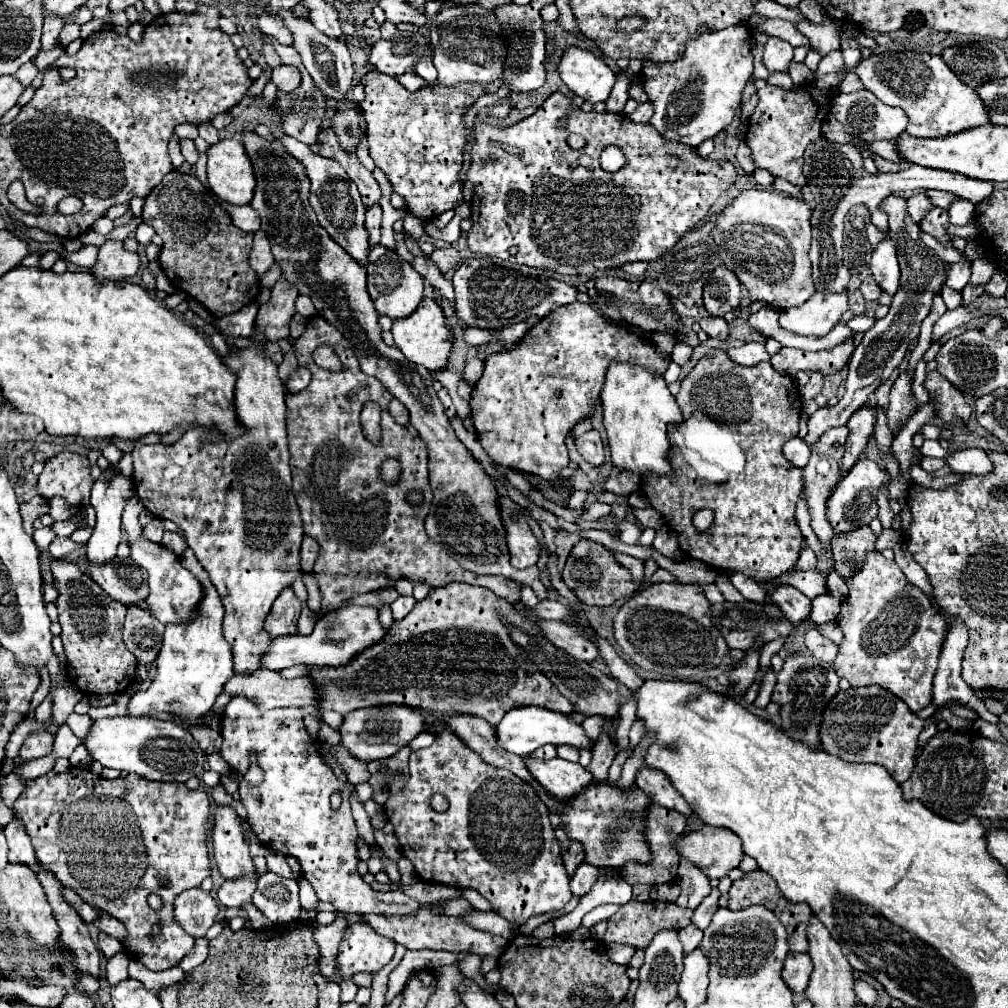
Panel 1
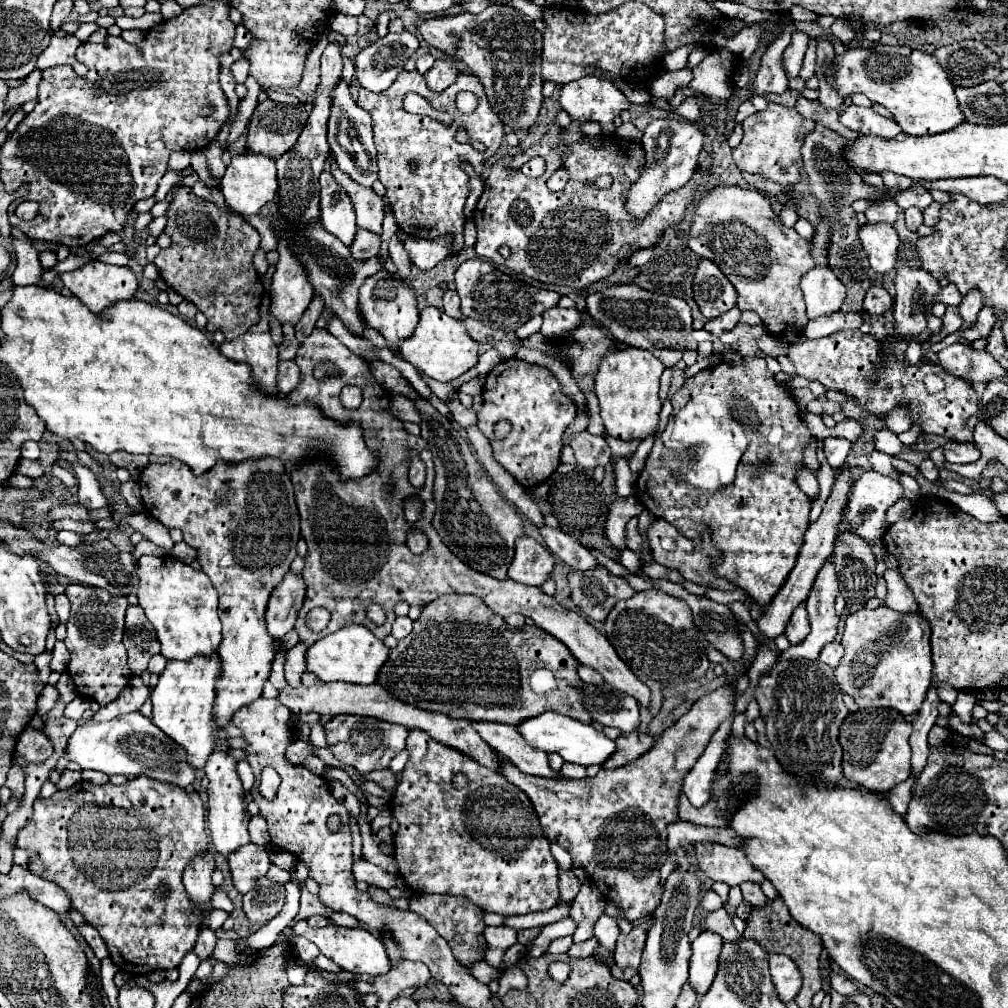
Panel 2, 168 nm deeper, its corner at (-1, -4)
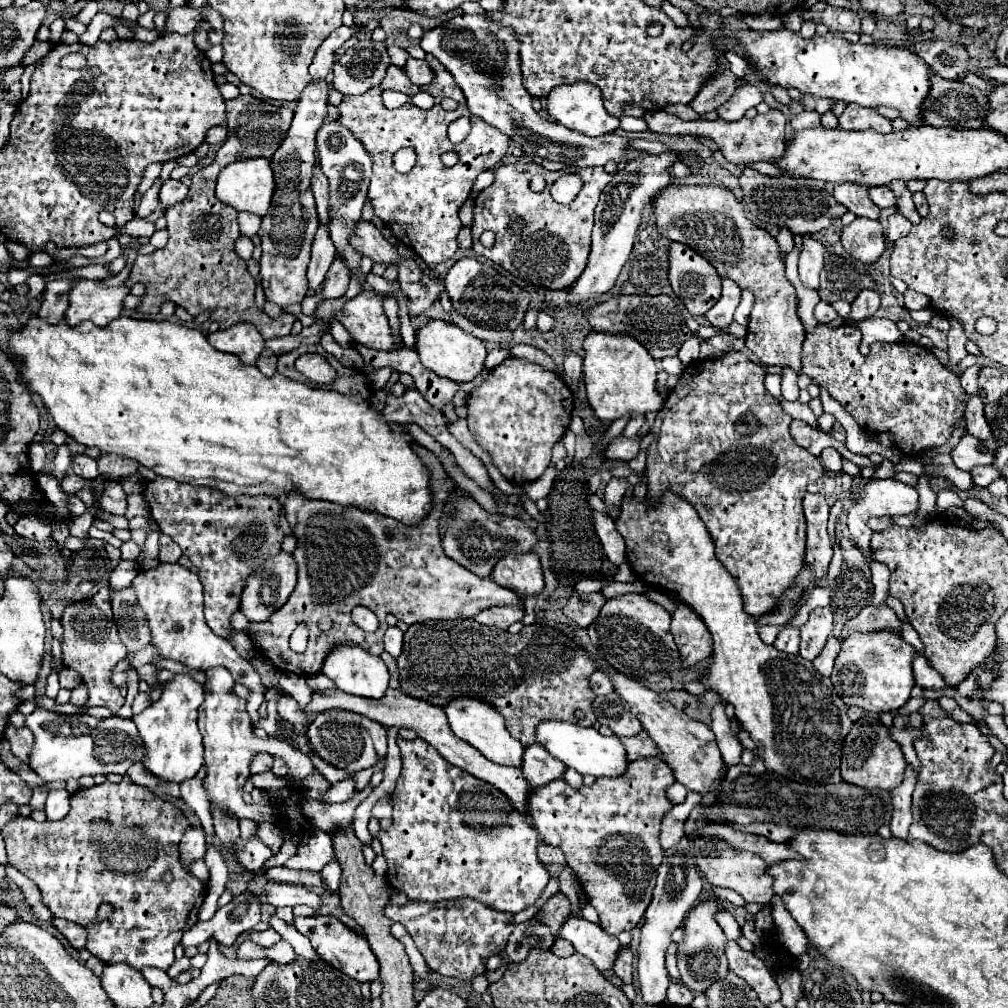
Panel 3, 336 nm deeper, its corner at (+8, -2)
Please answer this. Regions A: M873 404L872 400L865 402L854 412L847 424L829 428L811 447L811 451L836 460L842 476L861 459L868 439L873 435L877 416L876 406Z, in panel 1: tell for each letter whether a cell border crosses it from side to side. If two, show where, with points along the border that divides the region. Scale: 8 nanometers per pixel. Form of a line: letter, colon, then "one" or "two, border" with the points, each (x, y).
A: two, border (844, 425), (848, 428), (848, 434), (839, 463)

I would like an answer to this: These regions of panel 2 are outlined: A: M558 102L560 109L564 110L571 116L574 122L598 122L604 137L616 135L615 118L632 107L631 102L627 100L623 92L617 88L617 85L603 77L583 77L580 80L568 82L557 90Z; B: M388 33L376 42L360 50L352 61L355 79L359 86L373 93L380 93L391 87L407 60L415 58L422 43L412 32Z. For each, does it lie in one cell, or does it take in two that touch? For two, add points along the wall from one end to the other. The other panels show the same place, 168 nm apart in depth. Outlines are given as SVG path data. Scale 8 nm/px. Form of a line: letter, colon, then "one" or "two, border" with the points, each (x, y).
A: one
B: one

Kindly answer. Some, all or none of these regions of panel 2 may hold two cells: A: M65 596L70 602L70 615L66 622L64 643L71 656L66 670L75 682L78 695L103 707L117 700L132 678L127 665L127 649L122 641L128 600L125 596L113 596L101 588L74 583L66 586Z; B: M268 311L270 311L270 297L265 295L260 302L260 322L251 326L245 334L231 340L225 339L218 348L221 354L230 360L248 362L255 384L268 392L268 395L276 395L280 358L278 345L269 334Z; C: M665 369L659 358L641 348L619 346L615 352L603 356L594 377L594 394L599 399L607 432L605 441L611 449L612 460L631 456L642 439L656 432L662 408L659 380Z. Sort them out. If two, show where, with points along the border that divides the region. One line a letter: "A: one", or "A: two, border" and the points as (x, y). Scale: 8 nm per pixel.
A: one
B: one
C: two, border (607, 435), (621, 440), (641, 439)

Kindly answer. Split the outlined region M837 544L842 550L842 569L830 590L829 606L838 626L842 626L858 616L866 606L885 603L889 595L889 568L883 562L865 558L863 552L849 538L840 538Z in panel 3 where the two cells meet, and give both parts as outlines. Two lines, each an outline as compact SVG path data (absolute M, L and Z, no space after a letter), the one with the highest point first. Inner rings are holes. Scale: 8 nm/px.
M840 538L842 552L840 574L830 590L830 608L838 626L858 616L866 606L873 604L873 583L868 559L849 538Z
M871 558L867 563L873 583L873 603L874 605L885 603L885 599L889 595L889 568L883 562Z

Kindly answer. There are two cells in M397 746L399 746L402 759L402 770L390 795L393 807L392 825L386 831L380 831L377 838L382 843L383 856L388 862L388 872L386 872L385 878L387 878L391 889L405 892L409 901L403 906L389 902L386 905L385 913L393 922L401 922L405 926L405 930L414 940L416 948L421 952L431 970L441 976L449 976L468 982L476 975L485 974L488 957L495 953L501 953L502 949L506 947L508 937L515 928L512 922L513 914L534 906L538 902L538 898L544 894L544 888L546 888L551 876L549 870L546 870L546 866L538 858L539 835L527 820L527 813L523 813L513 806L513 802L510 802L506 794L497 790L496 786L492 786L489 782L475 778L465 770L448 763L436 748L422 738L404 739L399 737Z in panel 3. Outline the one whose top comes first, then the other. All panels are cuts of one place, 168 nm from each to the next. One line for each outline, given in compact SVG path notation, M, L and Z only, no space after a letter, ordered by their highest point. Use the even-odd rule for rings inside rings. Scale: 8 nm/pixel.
M420 737L397 739L402 770L390 795L392 825L377 835L388 862L385 878L391 889L405 892L409 900L441 902L473 898L502 913L519 913L538 902L548 884L549 870L538 858L539 835L523 813L496 786L448 763L438 750Z
M473 898L441 902L409 900L403 906L389 902L385 913L393 922L401 922L405 926L431 970L464 982L471 981L476 975L485 974L488 957L501 953L515 928L512 914L493 910Z

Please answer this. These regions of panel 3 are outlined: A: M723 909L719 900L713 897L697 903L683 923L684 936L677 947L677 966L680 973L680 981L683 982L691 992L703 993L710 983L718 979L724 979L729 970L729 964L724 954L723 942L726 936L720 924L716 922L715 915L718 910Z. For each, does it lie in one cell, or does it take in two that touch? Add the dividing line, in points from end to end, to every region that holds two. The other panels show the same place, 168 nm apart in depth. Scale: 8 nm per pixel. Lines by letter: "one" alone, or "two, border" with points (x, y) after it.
A: one

